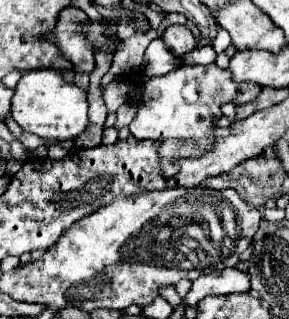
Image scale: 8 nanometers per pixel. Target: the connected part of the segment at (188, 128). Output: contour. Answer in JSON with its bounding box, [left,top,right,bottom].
[131,64,261,174]

